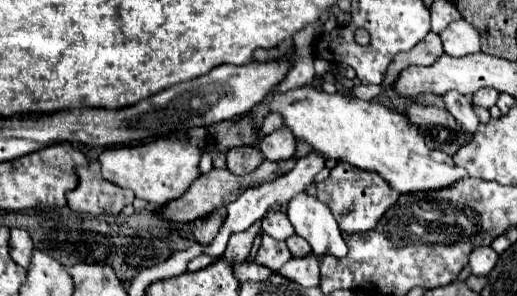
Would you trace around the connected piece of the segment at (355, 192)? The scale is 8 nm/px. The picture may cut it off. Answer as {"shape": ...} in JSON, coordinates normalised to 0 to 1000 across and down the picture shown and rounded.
{"shape":[[[654,544],[654,557],[638,578],[638,598],[615,618],[619,679],[638,699],[665,787],[704,787],[723,774],[739,720],[747,720],[747,706],[770,679],[770,659],[774,652],[750,639],[750,618],[735,591],[704,584],[700,571],[689,571],[669,544]]]}

